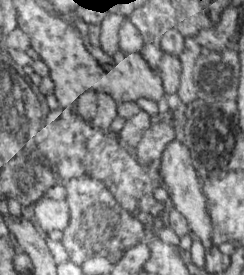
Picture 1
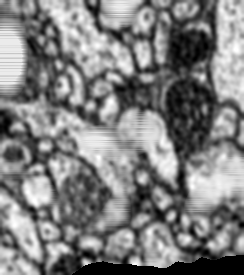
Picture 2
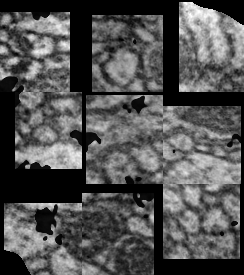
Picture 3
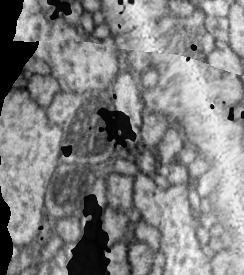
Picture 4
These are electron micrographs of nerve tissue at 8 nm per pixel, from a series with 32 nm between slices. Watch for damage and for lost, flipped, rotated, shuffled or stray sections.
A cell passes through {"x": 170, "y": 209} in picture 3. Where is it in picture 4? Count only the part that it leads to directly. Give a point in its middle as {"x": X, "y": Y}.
{"x": 118, "y": 184}

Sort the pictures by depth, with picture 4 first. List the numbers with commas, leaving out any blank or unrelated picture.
4, 2, 1, 3

